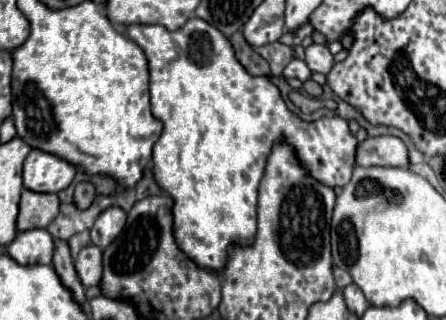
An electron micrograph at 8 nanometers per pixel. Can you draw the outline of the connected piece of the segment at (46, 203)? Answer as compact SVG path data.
M23 190L19 202L17 230L23 232L31 228L47 228L57 214L59 214L57 194L37 194L31 190Z

